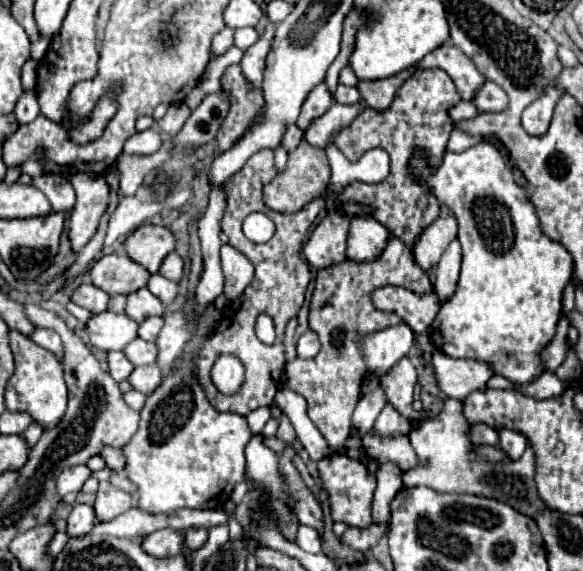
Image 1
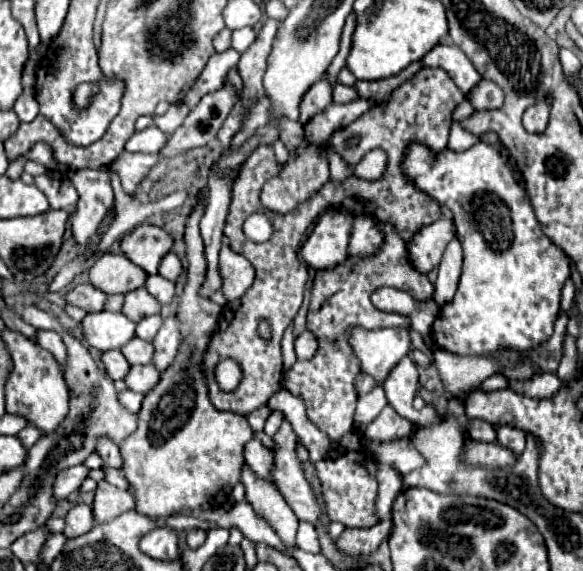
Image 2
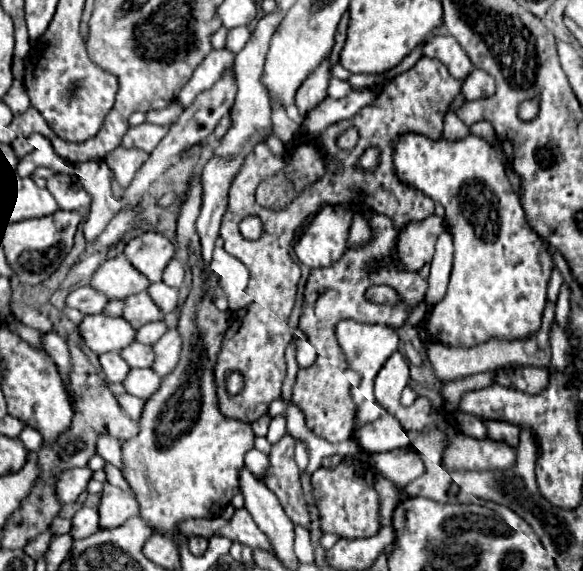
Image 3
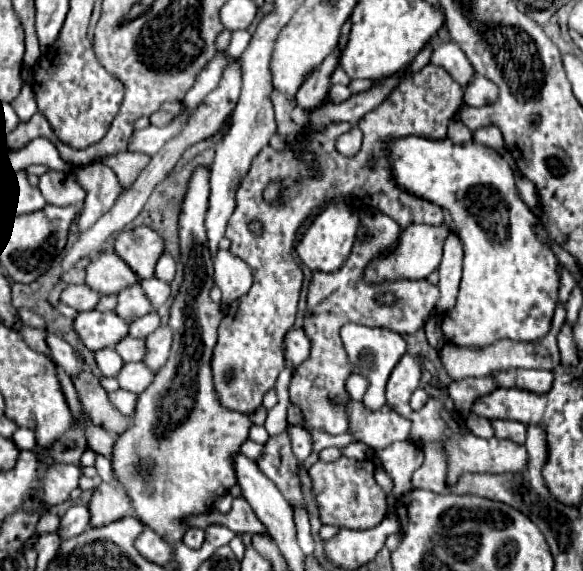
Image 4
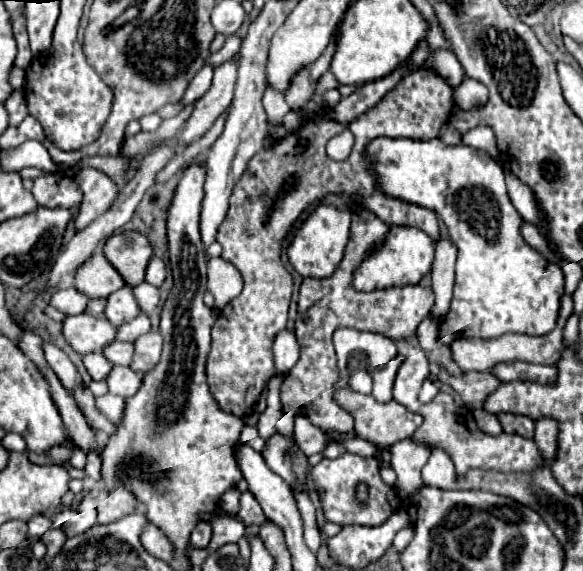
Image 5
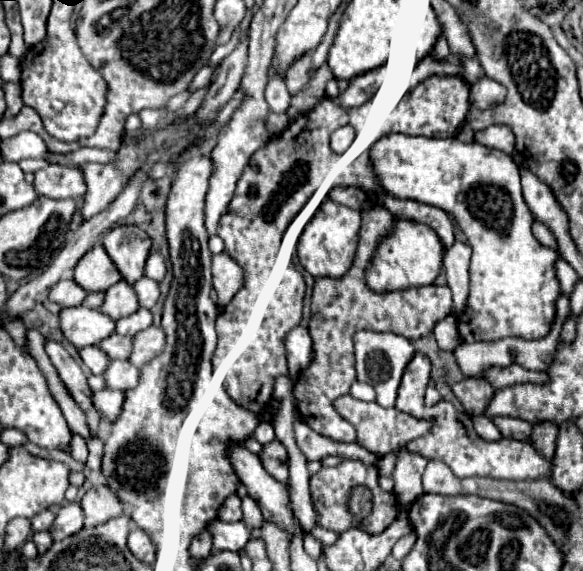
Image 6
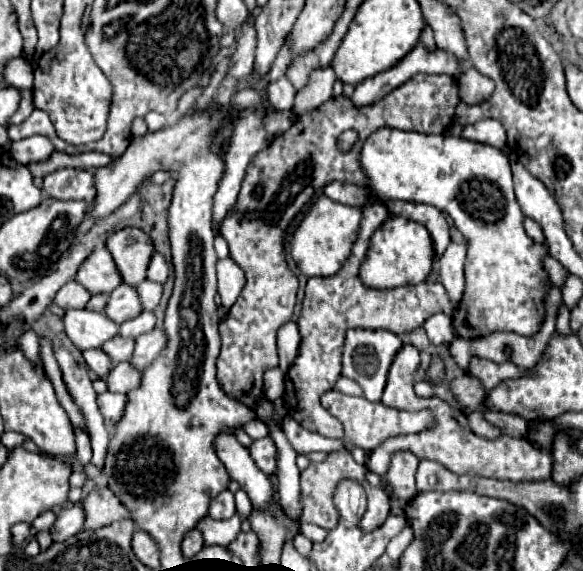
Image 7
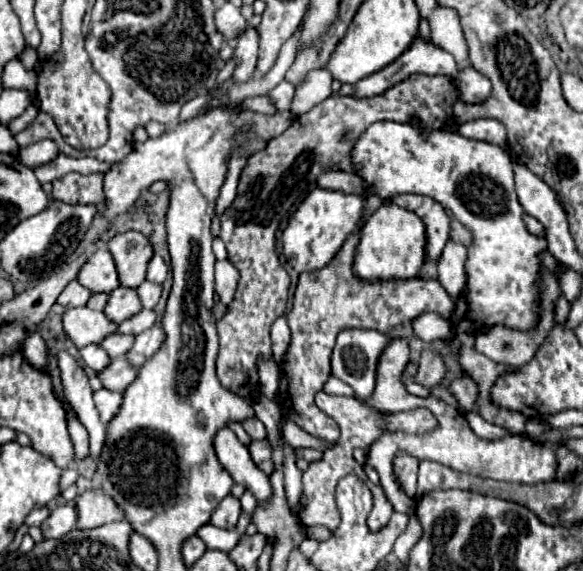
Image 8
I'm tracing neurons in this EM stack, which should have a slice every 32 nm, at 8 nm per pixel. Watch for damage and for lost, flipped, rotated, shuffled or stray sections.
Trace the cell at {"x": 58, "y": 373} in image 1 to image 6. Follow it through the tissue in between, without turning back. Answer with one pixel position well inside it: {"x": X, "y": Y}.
{"x": 23, "y": 401}

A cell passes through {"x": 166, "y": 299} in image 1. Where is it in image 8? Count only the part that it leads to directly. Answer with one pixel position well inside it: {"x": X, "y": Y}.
{"x": 151, "y": 294}

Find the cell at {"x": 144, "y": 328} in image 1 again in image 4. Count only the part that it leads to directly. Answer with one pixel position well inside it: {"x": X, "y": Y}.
{"x": 147, "y": 325}

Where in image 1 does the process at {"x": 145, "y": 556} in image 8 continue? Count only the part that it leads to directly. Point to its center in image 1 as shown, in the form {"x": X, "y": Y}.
{"x": 165, "y": 543}

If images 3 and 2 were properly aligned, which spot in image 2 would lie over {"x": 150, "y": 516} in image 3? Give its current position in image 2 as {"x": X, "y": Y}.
{"x": 145, "y": 511}

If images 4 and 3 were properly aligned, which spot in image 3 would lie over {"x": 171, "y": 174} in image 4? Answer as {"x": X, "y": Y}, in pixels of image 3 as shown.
{"x": 166, "y": 172}

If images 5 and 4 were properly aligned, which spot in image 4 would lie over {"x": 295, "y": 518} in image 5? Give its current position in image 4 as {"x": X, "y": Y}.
{"x": 287, "y": 522}

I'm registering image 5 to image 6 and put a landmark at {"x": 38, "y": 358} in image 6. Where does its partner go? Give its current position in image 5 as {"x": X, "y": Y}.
{"x": 38, "y": 365}

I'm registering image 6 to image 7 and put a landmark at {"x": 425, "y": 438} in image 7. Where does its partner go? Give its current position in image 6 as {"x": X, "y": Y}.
{"x": 433, "y": 441}

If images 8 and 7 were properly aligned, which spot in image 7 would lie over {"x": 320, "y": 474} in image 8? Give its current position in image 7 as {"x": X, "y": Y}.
{"x": 317, "y": 474}

